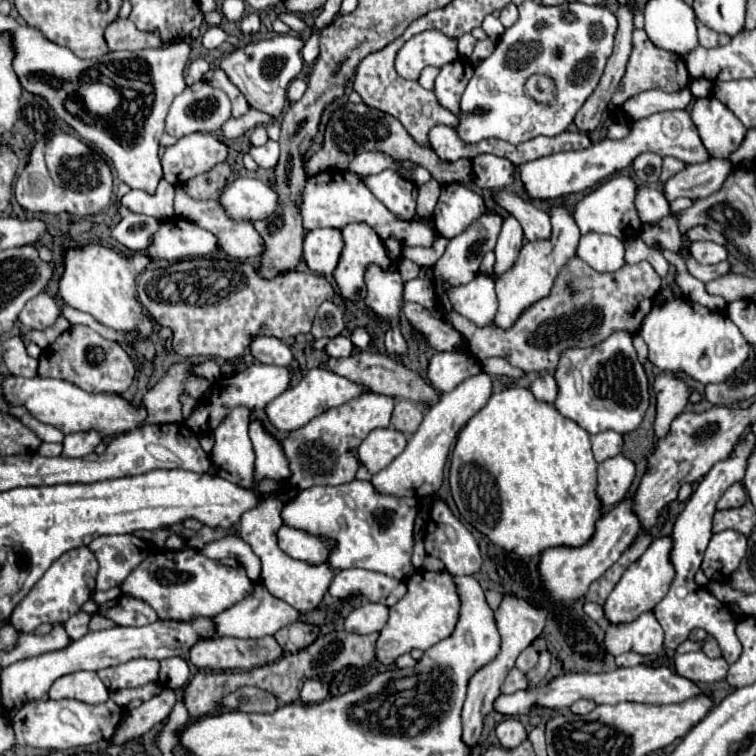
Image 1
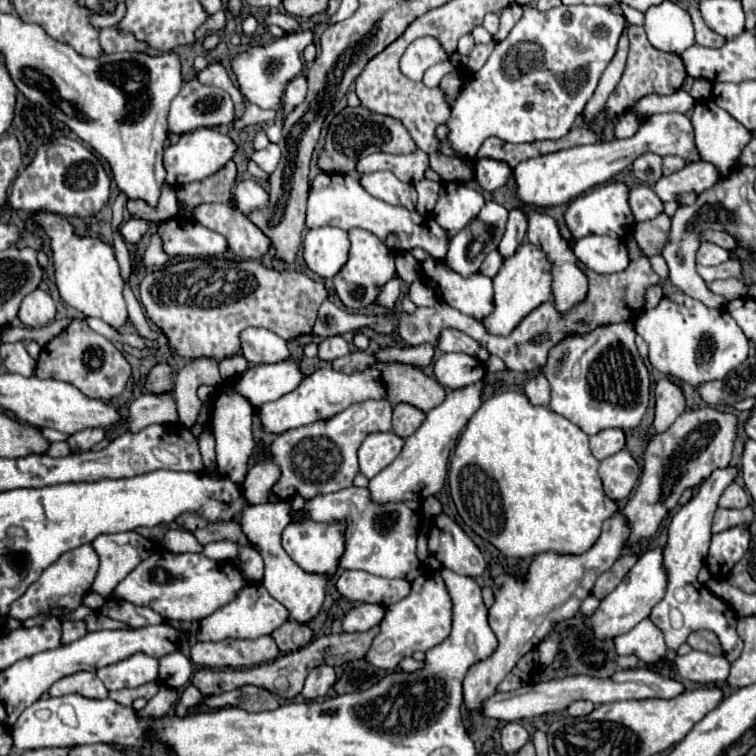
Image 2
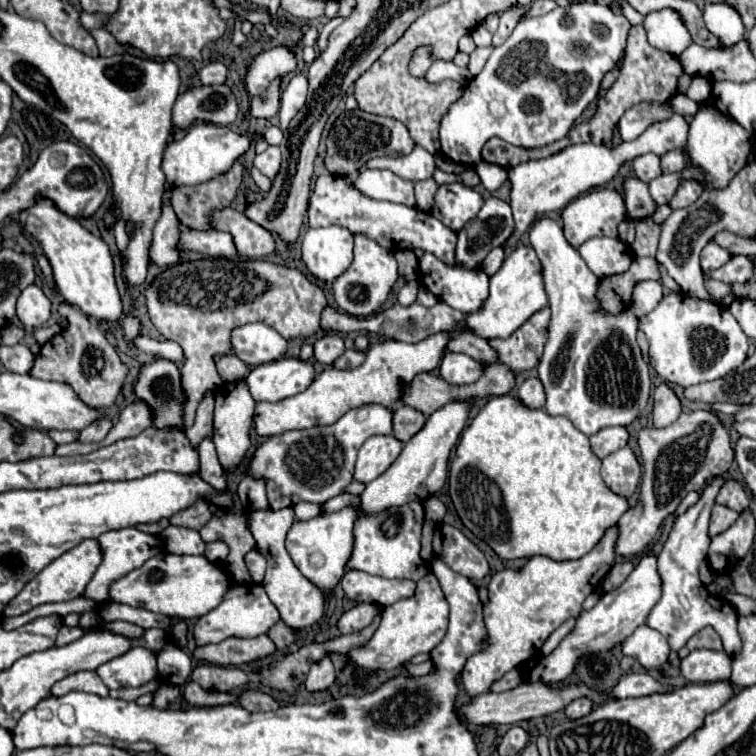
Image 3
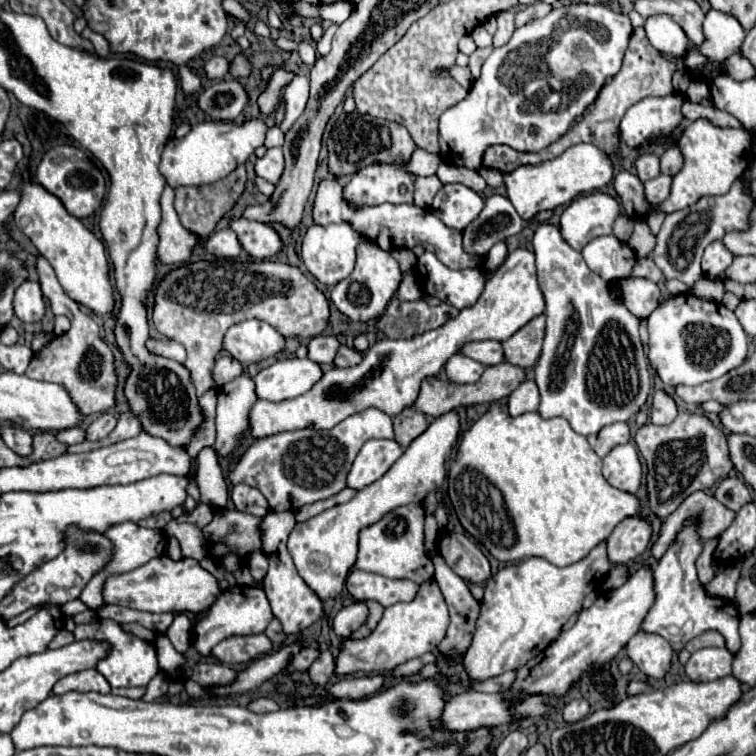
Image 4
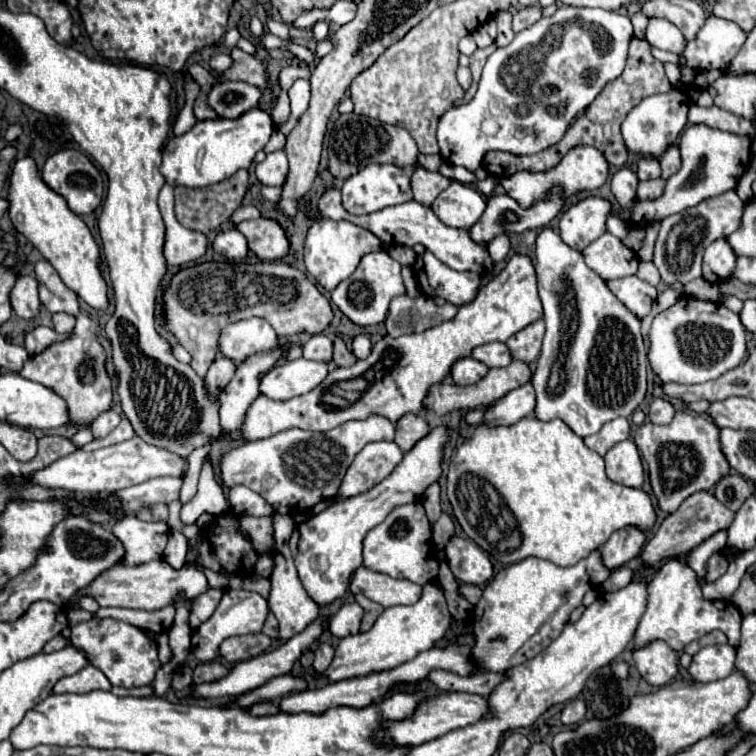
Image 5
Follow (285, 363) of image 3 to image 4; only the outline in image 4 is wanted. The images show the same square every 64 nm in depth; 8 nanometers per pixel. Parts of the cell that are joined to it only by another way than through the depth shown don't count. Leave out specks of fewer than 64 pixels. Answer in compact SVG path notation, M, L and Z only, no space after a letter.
M288 358L288 360L276 360L274 364L262 368L254 374L254 386L256 396L280 402L288 398L296 398L304 392L308 392L318 380L322 378L322 368L304 358Z

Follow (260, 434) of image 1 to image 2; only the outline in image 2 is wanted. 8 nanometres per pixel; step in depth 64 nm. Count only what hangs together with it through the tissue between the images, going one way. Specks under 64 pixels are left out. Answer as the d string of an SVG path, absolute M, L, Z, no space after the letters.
M258 442L258 456L256 462L252 466L252 470L248 472L248 478L242 486L242 494L248 498L250 504L260 504L268 498L272 486L278 482L280 478L280 466L272 460L268 444Z

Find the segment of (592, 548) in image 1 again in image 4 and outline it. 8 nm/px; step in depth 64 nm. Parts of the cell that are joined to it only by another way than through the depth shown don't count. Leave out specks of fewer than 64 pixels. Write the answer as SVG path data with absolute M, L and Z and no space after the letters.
M600 542L586 558L570 564L570 566L554 566L552 562L544 558L526 558L520 564L506 566L498 570L486 584L484 588L484 598L480 602L480 618L478 618L478 628L472 640L470 650L464 656L464 670L468 674L470 682L482 682L494 676L504 674L506 670L518 670L524 666L528 660L536 658L546 650L546 646L558 638L564 622L582 610L582 602L586 594L590 594L608 574L612 568L608 554L606 554L606 542Z

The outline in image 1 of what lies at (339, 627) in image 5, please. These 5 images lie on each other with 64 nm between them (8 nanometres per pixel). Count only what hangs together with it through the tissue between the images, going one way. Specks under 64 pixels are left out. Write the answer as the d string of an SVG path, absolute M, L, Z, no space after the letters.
M368 602L348 614L344 628L354 634L372 634L380 632L386 622L388 622L388 606Z

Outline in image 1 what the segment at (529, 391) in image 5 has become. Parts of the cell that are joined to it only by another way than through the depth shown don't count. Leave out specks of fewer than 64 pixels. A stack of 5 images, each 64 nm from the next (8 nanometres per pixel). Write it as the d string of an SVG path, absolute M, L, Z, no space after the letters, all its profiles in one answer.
M544 372L540 378L534 380L534 384L530 386L530 390L534 392L534 396L538 400L554 404L556 394L558 394L558 384L556 384L556 380L554 380L554 376L550 372Z

